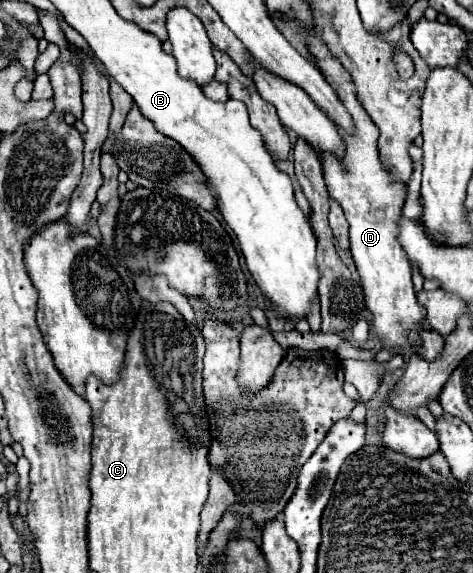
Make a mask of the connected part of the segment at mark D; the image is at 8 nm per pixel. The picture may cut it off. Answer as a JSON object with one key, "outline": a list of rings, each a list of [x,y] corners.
{"outline":[[[316,37],[306,47],[310,55],[316,59],[316,67],[332,85],[332,89],[336,91],[336,95],[340,97],[340,101],[344,103],[356,125],[354,133],[338,129],[346,147],[344,157],[336,157],[332,153],[320,153],[324,181],[328,185],[330,197],[340,203],[350,223],[350,251],[362,279],[366,307],[374,317],[372,325],[376,329],[376,335],[380,337],[380,341],[386,343],[386,347],[404,349],[404,345],[408,345],[410,339],[420,341],[418,329],[420,329],[420,319],[424,319],[424,307],[418,303],[412,287],[410,261],[408,255],[404,255],[404,249],[398,241],[398,221],[406,201],[406,189],[398,179],[394,179],[388,173],[388,169],[380,161],[376,145],[380,131],[360,105],[350,73],[342,69],[340,61],[328,51],[322,39]]]}

